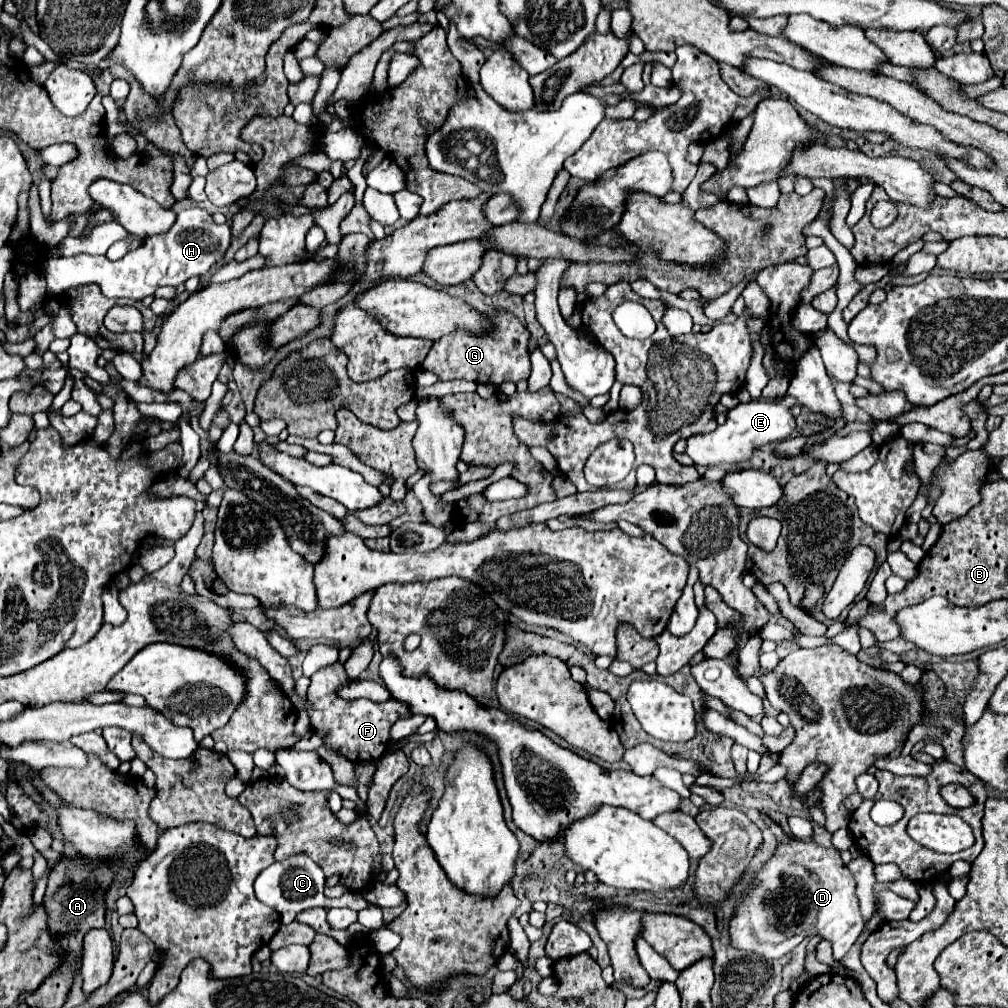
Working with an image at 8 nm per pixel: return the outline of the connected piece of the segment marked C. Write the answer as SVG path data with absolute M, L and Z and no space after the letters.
M298 854L292 858L286 858L284 862L274 862L272 866L268 866L266 870L262 870L254 882L254 890L256 890L256 898L274 908L284 924L290 924L294 920L294 916L306 908L314 908L314 906L328 906L328 908L349 908L354 911L360 911L368 906L368 902L361 893L346 892L342 898L338 900L330 900L324 896L324 872L322 868L310 860L306 854Z

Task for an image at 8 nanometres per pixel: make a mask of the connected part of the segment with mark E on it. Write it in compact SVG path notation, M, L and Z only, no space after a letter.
M748 402L738 404L726 416L724 424L718 424L714 432L696 434L688 438L686 454L694 460L696 466L710 468L710 466L734 466L748 462L756 450L762 446L782 442L794 430L794 416L790 414L790 406L786 402L772 404L772 402Z

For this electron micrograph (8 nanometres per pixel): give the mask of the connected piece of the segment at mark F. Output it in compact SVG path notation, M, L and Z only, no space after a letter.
M330 664L322 670L318 670L310 678L310 688L308 688L308 714L312 720L312 730L318 734L324 734L324 748L342 754L350 762L374 762L378 760L386 750L390 742L390 728L394 726L396 720L408 714L406 704L398 700L388 700L388 702L372 702L366 698L360 700L344 700L338 696L338 688L344 684L350 684L352 680L348 678L346 670L342 664Z

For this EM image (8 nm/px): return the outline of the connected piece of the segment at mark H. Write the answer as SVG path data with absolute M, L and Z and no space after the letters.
M194 206L178 214L174 226L158 236L148 236L144 242L128 252L122 260L112 262L106 256L78 254L72 258L48 258L44 262L44 278L48 282L48 296L62 296L64 292L96 282L108 298L144 300L160 286L182 286L192 276L204 276L216 262L220 262L230 246L230 226L216 224L212 216Z

